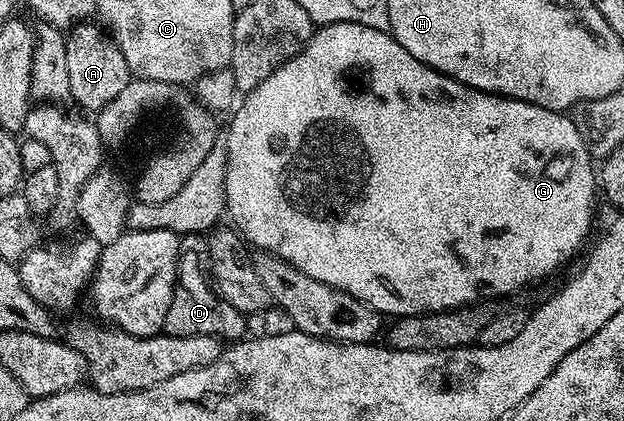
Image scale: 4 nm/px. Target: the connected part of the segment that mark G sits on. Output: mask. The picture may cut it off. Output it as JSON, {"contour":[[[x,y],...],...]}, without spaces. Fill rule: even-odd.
{"contour":[[[351,22],[318,26],[300,53],[276,68],[268,80],[243,98],[233,111],[235,114],[230,127],[224,130],[225,213],[235,222],[237,233],[259,251],[274,254],[292,264],[304,272],[304,276],[312,276],[312,280],[320,280],[320,284],[348,292],[348,296],[356,296],[356,300],[368,304],[377,314],[391,319],[407,318],[413,314],[460,310],[464,306],[490,300],[486,298],[506,298],[556,273],[582,245],[587,245],[590,221],[594,218],[596,166],[586,141],[580,132],[576,132],[573,117],[557,110],[540,108],[531,102],[473,90],[471,86],[465,86],[463,82],[416,60],[416,56],[405,50],[387,31]]]}

